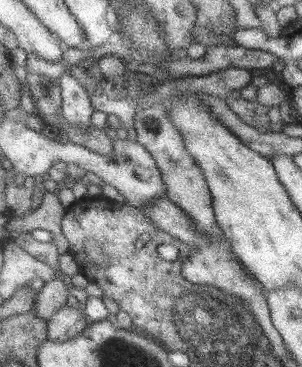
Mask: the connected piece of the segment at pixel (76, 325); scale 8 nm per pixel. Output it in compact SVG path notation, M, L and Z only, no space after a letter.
M67 304L63 309L60 309L50 317L48 320L49 340L67 342L73 339L73 337L77 337L77 335L83 333L83 330L87 327L87 319L83 317L83 313L81 313L81 309L79 308L80 306L81 304L77 304L77 306L71 308L71 306Z

